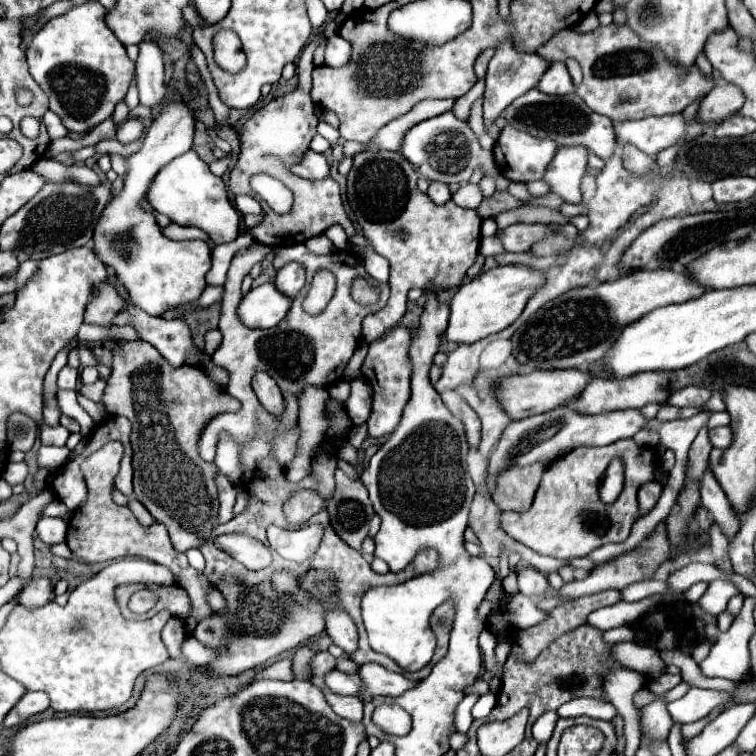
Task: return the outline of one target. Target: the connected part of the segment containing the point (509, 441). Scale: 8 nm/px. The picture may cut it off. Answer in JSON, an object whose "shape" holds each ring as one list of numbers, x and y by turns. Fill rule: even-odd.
{"shape":[[564,406,554,408,550,412,520,420,520,422,510,422,508,428,502,434,502,440,498,442,494,454,490,456,490,466,488,466,488,490,494,488,494,478,498,472,510,468,510,466,528,466,532,462,546,462,550,464,556,456,558,450,566,448,578,448,578,446,606,446,618,440,632,438,638,430,646,426,646,418,640,414,640,410,616,410,612,414,598,414,598,416,582,416,576,414]]}

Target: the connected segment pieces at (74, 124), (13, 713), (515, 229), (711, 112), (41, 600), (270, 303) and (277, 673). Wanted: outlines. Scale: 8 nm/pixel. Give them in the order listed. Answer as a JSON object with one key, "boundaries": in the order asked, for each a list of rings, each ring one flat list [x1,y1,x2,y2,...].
{"boundaries":[[[86,2,74,6,66,14,46,22,26,50,30,74,38,82,38,86,46,92,50,100,50,110,56,112,64,122,64,126,76,134,90,132,94,126,98,126,114,112,114,106,126,96,128,84,134,74,134,62,126,56,124,44,106,26,104,16,106,16,106,8,100,2]],[[26,692,18,704,8,712,8,716,4,718,4,728,12,728,18,726,20,722,24,722,28,716,44,712,50,706,50,698,44,692]],[[512,224,500,232,500,242,506,252,526,252,534,242,544,238,548,228,544,224]],[[724,82,714,86,712,92,702,100,698,118,702,122,720,122,730,114,734,114,736,110,740,110,742,104,744,104,744,92,740,90,740,86]],[[38,578,38,580,32,580,28,584,28,590,22,590,20,594,20,604,26,608,26,610,36,610,36,608,42,608,50,602,52,598,52,582,50,578]],[[262,284,252,288,238,304,238,318,248,328,272,328,276,326,292,306,292,300,280,294,274,284]],[[282,658,270,666,266,666,264,670,256,672,252,682,258,682,258,680,292,680,294,678,294,672,292,672,292,660,290,658]]]}

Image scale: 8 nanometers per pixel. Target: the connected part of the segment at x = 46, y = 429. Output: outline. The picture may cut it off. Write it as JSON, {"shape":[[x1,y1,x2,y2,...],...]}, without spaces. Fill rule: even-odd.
{"shape":[[42,422,42,426,38,428,38,436,42,444,50,444,50,446,64,446,68,440,68,430,64,430,64,426,48,426]]}

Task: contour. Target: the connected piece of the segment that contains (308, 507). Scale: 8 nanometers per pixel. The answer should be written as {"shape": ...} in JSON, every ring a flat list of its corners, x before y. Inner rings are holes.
{"shape":[[298,490,286,504,284,504,284,514,288,522,292,524,302,524,310,516,314,516,320,510,320,496,312,490]]}

